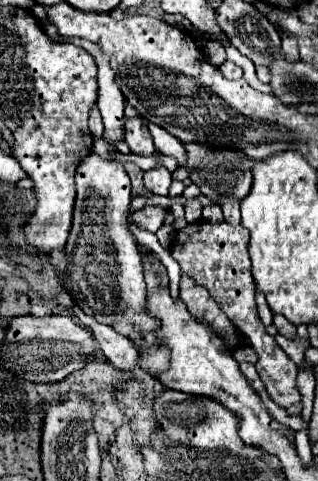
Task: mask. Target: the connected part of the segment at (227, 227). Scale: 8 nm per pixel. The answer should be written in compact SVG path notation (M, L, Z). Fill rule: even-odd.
M194 222L180 228L172 242L172 258L180 264L182 274L196 280L196 284L204 286L210 296L216 300L220 310L232 320L232 324L246 336L252 350L258 354L256 370L268 396L280 406L288 408L292 404L300 404L302 396L296 386L298 366L288 358L288 354L276 344L276 340L266 332L264 324L258 318L256 302L254 302L254 278L250 274L250 258L248 253L248 230L238 224L232 226L228 222L212 224L212 222Z

